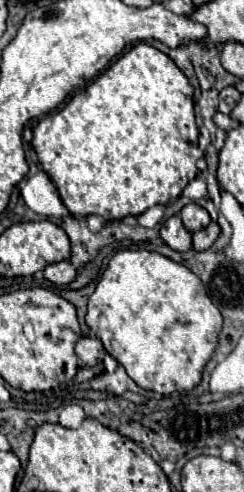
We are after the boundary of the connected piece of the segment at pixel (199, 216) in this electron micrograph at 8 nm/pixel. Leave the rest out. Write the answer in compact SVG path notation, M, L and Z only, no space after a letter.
M187 204L185 208L181 208L179 212L181 220L183 220L183 226L189 230L189 232L197 232L201 228L207 228L211 224L211 218L207 214L205 208L201 208L199 204Z

